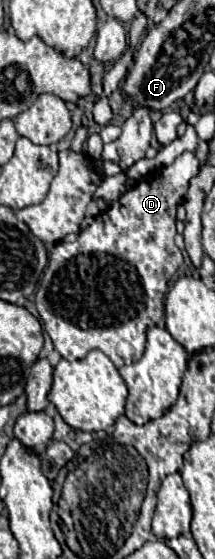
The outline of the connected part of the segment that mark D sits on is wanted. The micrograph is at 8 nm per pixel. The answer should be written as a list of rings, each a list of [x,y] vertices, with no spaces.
[[[183,152],[173,164],[153,170],[111,202],[75,242],[55,244],[35,294],[35,306],[55,350],[65,360],[79,360],[89,350],[101,350],[121,368],[125,364],[119,354],[121,342],[133,348],[131,360],[141,358],[147,328],[163,320],[167,282],[183,264],[181,250],[173,242],[177,206],[183,204],[189,180],[197,174],[195,152]]]

